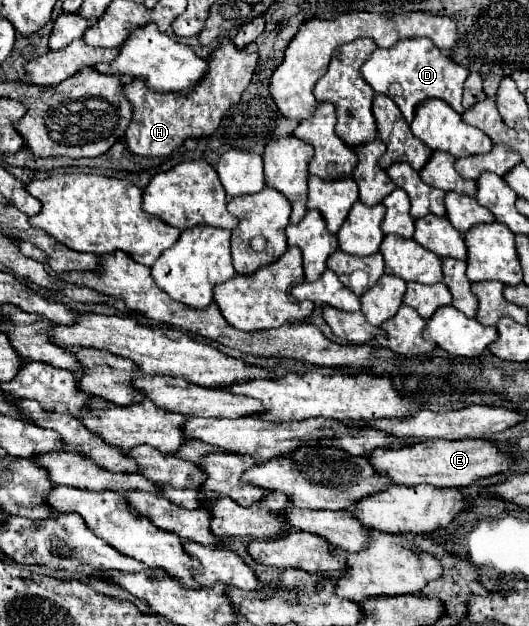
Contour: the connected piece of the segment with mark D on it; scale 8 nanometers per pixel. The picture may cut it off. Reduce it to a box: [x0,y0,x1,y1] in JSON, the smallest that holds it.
[361,38,469,122]

